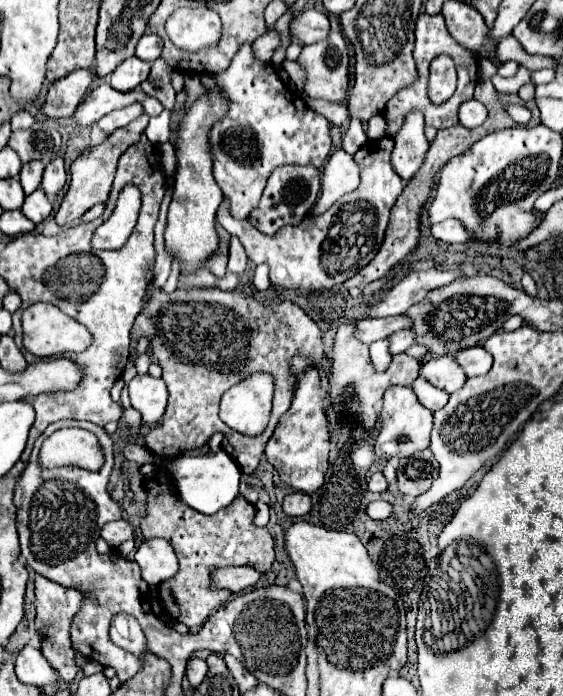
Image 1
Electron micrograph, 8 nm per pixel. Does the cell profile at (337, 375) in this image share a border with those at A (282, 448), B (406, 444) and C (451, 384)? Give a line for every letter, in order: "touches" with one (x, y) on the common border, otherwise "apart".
A: touches (324, 408)
B: touches (394, 385)
C: touches (419, 368)

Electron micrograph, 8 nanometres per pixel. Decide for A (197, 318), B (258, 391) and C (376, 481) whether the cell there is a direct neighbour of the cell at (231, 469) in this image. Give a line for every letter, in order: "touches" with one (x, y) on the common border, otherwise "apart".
A: touches (234, 460)
B: apart
C: apart

